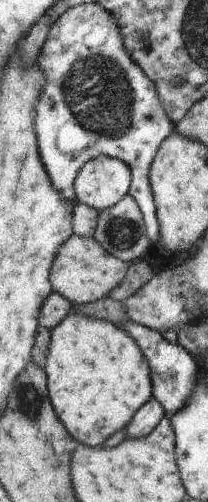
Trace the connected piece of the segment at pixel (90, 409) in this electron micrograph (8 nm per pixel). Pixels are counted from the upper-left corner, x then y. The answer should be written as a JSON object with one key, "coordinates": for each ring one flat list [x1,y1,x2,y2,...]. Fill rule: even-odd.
{"coordinates":[[74,311,52,331,46,371,52,401,59,418,86,445,104,445,121,429,127,429,135,415,155,397,153,371,140,344,124,328,108,320,89,318]]}

